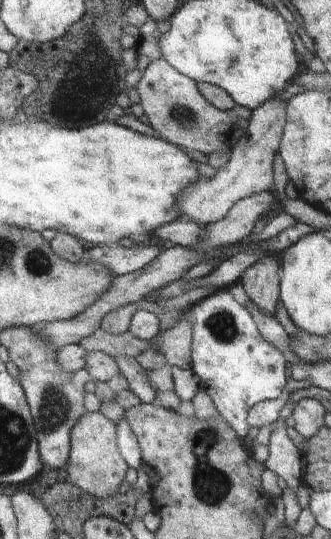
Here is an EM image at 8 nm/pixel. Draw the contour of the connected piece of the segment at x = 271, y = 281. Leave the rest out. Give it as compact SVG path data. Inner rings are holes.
M263 254L254 264L245 268L239 276L246 298L263 313L273 314L279 302L280 267L278 262Z

